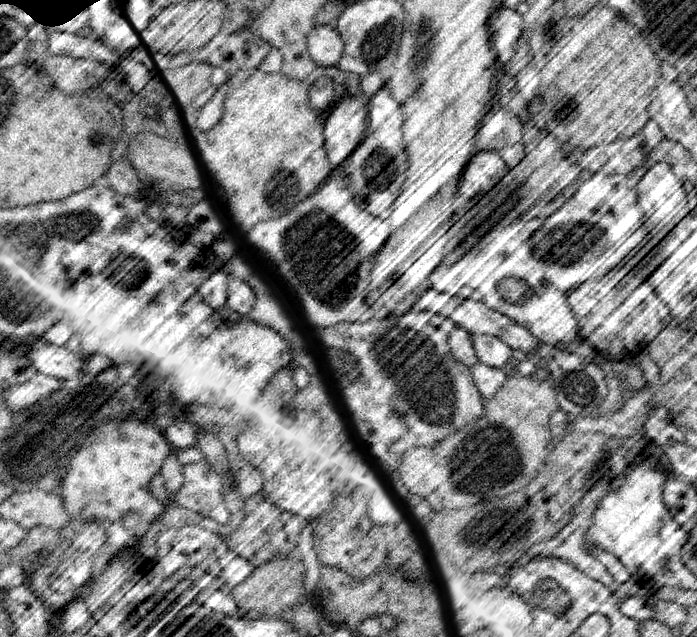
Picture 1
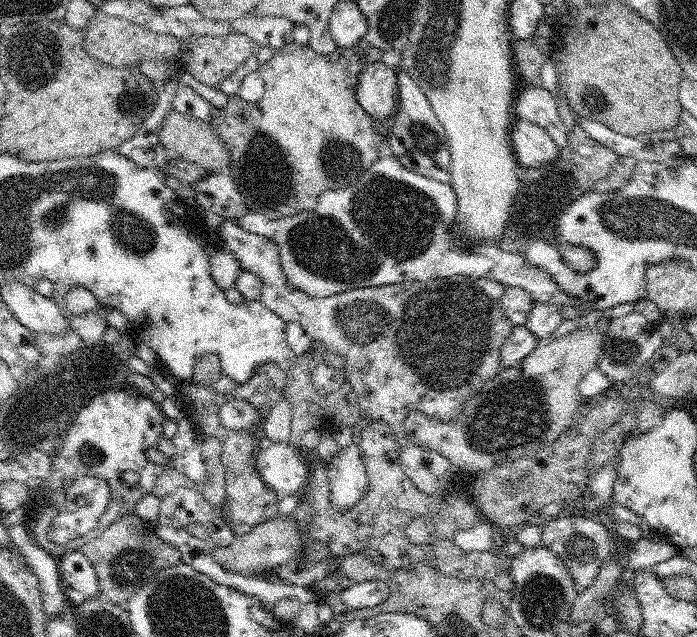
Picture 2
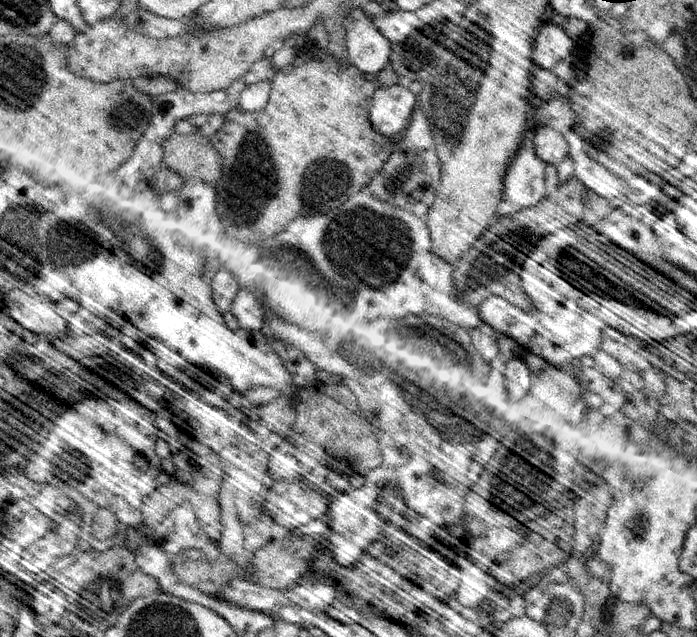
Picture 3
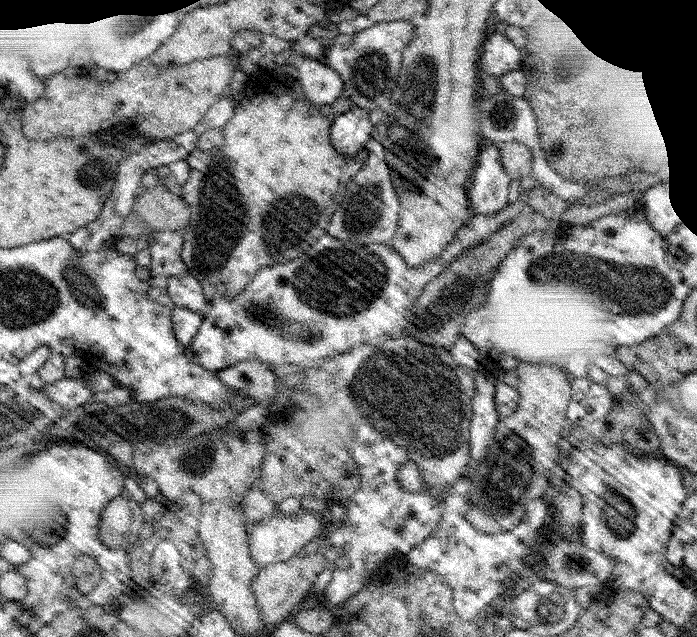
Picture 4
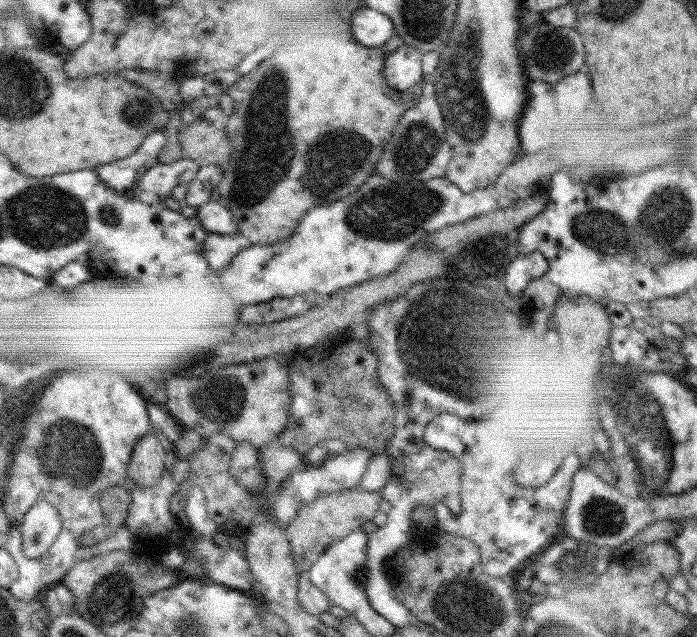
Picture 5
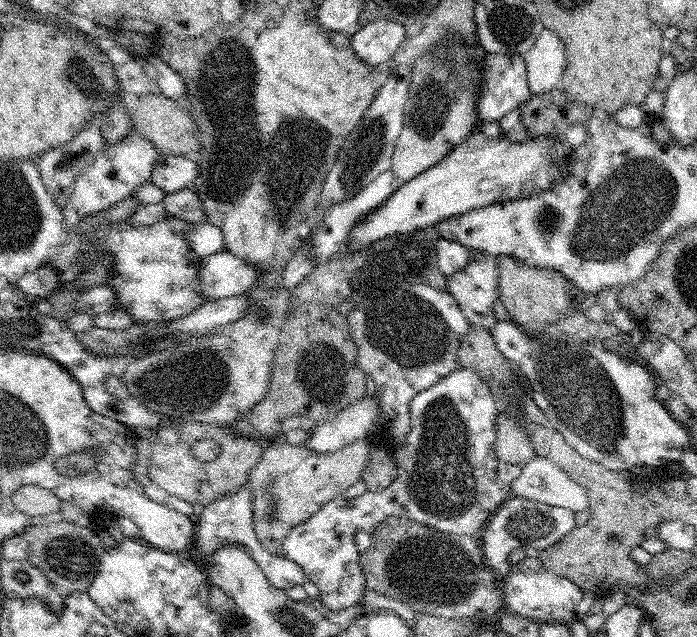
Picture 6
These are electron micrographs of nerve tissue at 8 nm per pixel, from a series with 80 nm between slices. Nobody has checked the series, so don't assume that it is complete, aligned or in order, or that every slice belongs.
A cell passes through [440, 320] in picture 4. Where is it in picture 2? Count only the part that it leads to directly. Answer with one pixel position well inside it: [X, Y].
[550, 188]

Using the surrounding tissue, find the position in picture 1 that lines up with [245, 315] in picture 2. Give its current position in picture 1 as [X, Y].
[246, 331]

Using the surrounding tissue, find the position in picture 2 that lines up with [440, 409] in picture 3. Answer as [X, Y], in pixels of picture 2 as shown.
[425, 360]

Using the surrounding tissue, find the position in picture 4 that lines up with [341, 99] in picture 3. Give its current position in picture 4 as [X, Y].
[297, 135]

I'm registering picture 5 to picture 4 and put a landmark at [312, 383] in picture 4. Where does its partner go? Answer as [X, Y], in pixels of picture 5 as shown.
[355, 320]

